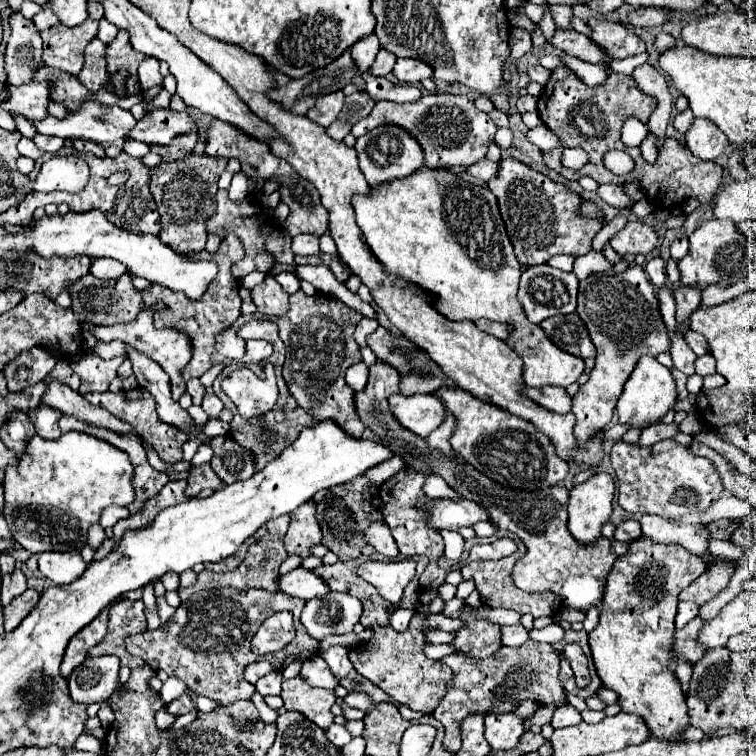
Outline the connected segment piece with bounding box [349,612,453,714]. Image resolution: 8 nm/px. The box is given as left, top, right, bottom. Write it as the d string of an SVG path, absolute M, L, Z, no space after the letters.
M415 612L405 632L395 632L391 626L373 626L373 638L361 646L351 648L349 660L361 676L365 676L383 692L387 692L395 702L405 704L411 710L419 710L423 714L433 714L433 710L445 696L447 684L453 680L453 672L449 670L449 666L431 660L423 654L423 630L427 628L423 618L425 612Z

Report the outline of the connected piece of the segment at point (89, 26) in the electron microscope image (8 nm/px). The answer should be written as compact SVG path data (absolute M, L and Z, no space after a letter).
M87 20L75 28L57 24L49 30L43 30L43 62L51 68L77 74L85 62L85 46L97 36L97 28L97 20Z

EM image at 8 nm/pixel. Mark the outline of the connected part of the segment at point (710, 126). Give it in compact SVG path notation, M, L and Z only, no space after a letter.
M695 118L685 138L685 146L703 160L715 160L729 146L729 138L713 122L705 118Z

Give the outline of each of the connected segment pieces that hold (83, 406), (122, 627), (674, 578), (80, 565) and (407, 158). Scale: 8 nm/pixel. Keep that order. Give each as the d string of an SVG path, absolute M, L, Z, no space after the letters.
M57 380L51 382L51 386L43 394L43 404L49 404L63 414L71 414L81 422L89 422L89 424L113 430L115 434L133 434L133 430L127 422L121 422L119 418L113 418L113 414L109 414L107 410L101 410L101 408L85 402L85 398L79 392L71 390L69 386L65 386Z
M121 600L113 604L109 610L109 630L107 636L93 648L87 650L87 656L103 656L103 654L115 654L123 666L135 668L143 664L141 660L133 658L125 648L125 638L133 634L141 634L147 630L143 602L141 600Z
M649 538L631 542L629 552L617 558L609 574L601 620L589 634L595 670L603 686L617 694L623 712L641 716L657 740L679 742L691 726L685 694L673 670L673 634L677 596L705 570L707 564L679 544L657 544Z
M45 552L39 554L39 570L53 584L65 586L81 578L81 574L87 570L87 564L79 552Z
M377 126L369 134L357 138L355 150L359 154L359 166L365 174L369 186L377 186L381 182L389 182L395 178L409 176L417 168L423 166L425 152L421 150L421 144L407 132L401 130L401 126Z

